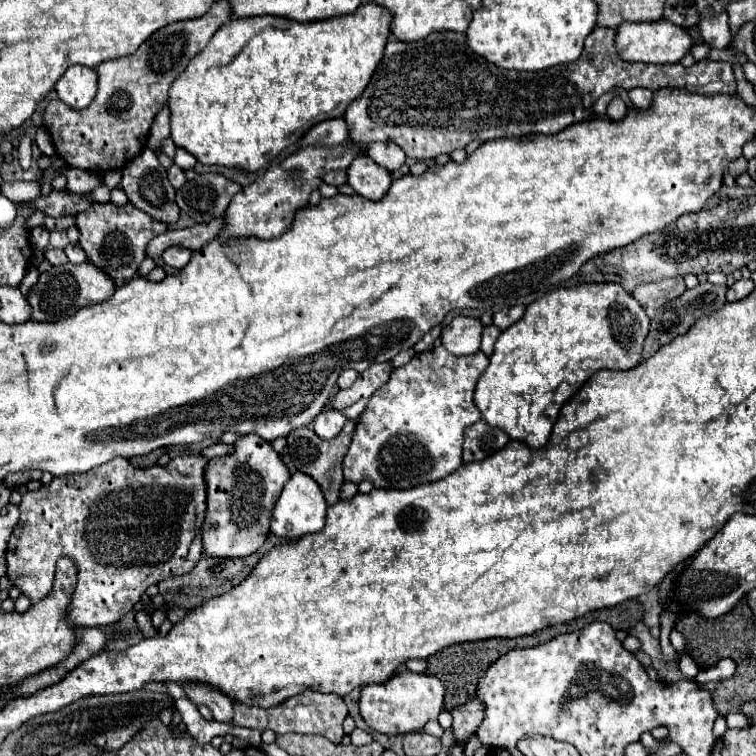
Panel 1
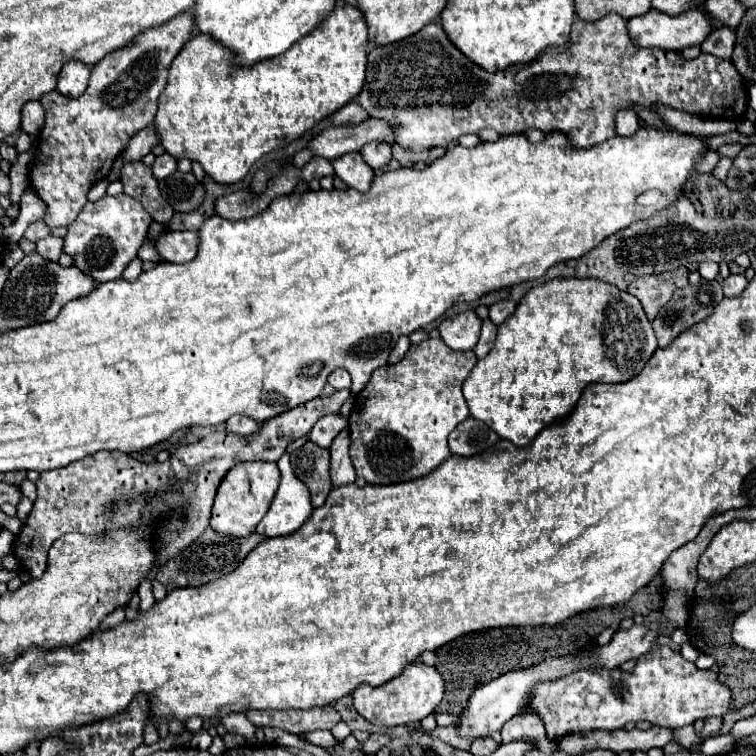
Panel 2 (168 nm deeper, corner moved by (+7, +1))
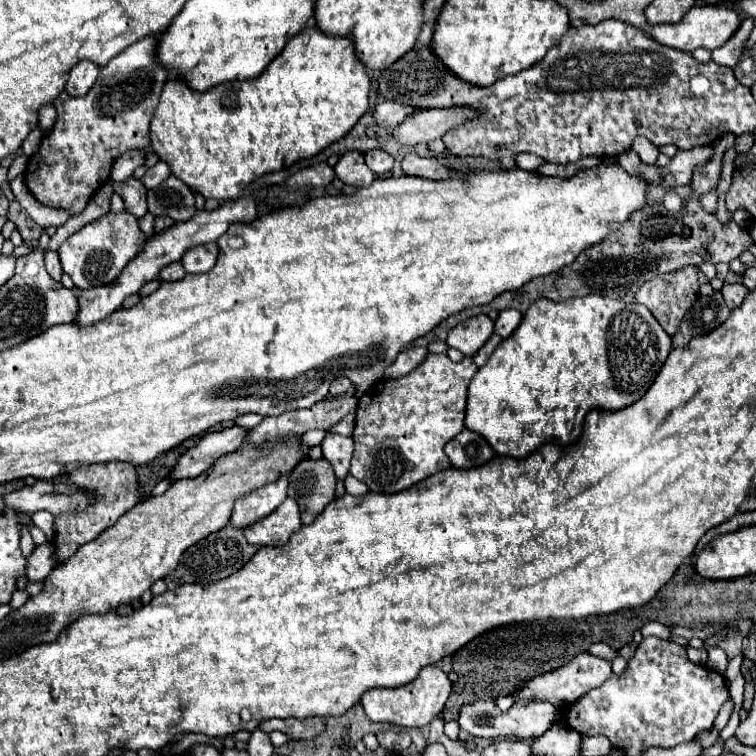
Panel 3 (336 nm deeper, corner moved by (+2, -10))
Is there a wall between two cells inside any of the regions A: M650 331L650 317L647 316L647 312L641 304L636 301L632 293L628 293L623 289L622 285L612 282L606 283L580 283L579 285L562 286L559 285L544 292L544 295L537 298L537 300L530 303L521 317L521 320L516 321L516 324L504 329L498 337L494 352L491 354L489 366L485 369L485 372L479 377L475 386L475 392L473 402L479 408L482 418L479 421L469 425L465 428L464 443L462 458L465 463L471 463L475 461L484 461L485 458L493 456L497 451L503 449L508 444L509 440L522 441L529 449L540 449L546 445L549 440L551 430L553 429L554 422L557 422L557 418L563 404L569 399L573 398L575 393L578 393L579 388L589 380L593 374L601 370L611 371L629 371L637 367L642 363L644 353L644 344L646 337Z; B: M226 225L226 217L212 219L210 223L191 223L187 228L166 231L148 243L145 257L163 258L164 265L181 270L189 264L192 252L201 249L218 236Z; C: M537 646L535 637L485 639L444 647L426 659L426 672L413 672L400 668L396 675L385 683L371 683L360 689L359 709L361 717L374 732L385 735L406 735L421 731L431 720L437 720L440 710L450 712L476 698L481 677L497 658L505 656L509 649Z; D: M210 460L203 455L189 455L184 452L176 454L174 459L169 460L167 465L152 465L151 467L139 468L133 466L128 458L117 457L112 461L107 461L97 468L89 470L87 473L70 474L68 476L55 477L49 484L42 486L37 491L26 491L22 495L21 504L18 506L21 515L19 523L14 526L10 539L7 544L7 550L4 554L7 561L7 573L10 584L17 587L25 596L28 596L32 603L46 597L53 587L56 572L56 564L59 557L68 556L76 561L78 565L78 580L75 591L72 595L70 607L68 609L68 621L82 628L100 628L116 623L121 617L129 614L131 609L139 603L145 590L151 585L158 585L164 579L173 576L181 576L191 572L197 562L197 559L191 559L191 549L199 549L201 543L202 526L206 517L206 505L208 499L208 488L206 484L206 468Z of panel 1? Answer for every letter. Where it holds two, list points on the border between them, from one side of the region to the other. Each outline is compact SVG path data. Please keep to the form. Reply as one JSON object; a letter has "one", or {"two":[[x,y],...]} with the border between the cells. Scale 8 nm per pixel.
{"A":{"two":[[481,418],[491,425],[496,425],[502,429],[510,439]]},"B":{"two":[[192,251],[185,246],[173,245],[167,247],[160,256]]},"C":{"two":[[425,673],[434,674],[445,686],[443,695],[444,709]]},"D":"one"}

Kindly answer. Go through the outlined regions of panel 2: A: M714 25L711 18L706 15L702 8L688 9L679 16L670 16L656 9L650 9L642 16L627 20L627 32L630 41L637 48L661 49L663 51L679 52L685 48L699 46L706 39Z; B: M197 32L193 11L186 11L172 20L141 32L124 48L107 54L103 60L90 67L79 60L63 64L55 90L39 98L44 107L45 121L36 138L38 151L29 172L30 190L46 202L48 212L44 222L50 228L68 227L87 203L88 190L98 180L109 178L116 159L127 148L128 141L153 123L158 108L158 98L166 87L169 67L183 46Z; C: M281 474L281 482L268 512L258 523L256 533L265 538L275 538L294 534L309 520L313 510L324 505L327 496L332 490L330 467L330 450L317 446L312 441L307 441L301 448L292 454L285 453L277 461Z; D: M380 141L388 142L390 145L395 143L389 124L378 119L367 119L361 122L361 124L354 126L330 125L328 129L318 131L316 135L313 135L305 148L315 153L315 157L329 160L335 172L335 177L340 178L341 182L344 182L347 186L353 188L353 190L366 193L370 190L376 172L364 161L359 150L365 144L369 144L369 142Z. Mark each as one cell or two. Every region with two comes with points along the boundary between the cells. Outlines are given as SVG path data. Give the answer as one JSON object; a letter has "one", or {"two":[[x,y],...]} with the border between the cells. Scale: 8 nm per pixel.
{"A":"one","B":{"two":[[91,67],[87,86],[77,97],[68,97],[55,90]]},"C":{"two":[[289,454],[291,468],[309,490],[310,503],[314,509]]},"D":{"two":[[359,151],[348,152],[338,156],[331,162]]}}

